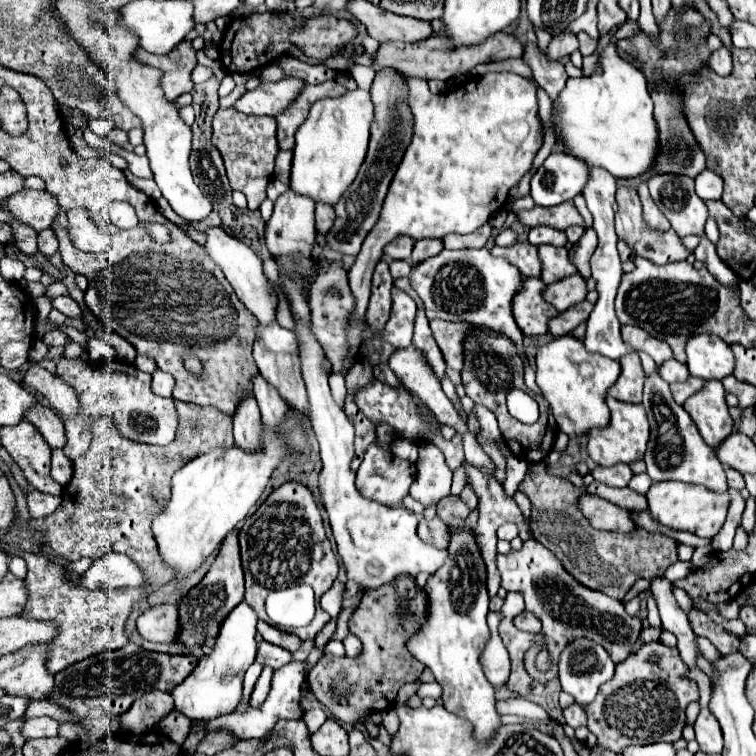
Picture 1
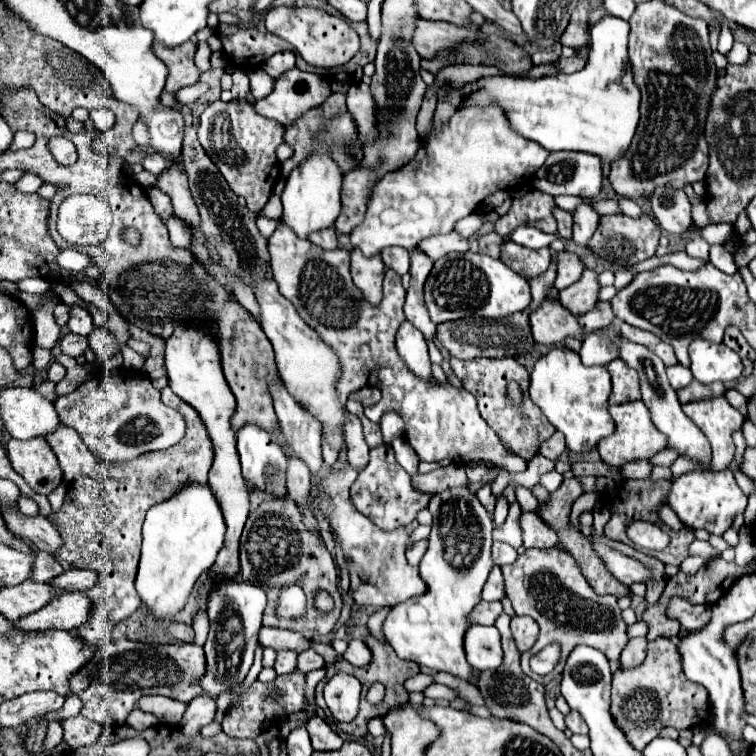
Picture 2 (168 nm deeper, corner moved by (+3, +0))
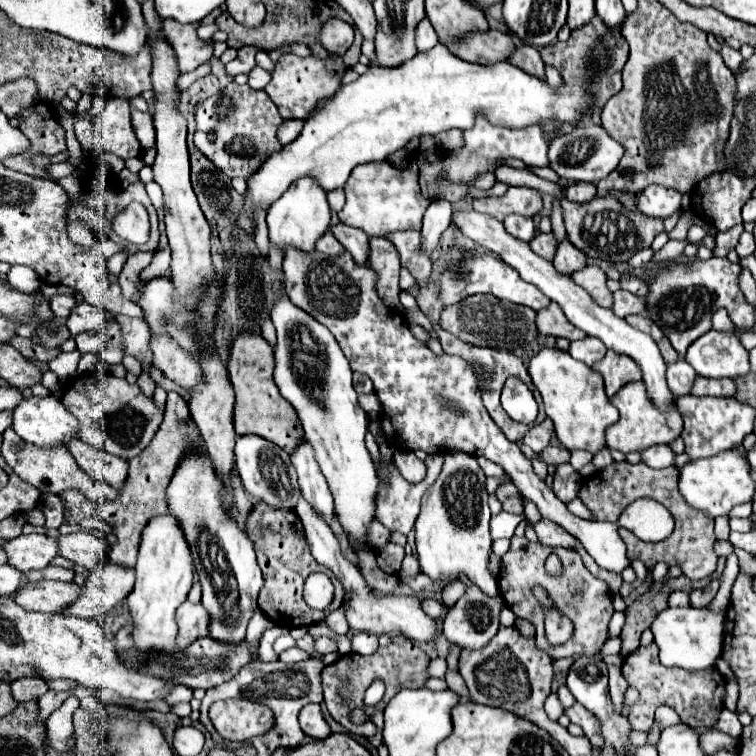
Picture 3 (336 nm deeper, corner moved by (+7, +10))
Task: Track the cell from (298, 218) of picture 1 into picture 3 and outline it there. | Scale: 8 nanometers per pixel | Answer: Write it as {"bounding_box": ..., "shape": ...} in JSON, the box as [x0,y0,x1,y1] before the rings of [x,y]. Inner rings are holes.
{"bounding_box":[282,246,630,574],"shape":[[[288,246],[284,250],[282,272],[284,272],[286,294],[292,300],[292,304],[296,304],[304,312],[308,312],[314,320],[318,320],[320,324],[330,328],[330,332],[334,334],[336,342],[340,344],[344,356],[350,362],[352,371],[364,373],[372,380],[374,392],[382,404],[382,418],[380,418],[382,422],[380,424],[382,424],[382,430],[384,430],[390,446],[404,448],[404,450],[424,450],[428,454],[434,454],[434,452],[444,454],[444,452],[456,450],[456,452],[466,452],[472,456],[484,456],[484,458],[500,464],[508,472],[508,476],[512,478],[512,482],[520,490],[520,494],[524,498],[530,498],[538,506],[538,510],[544,518],[554,520],[568,534],[572,534],[576,540],[580,540],[582,546],[586,548],[586,552],[596,560],[596,564],[600,568],[620,574],[624,568],[630,566],[630,560],[626,554],[626,544],[618,536],[618,524],[586,522],[586,520],[574,516],[566,508],[566,504],[556,498],[552,488],[534,472],[530,460],[522,454],[520,446],[516,442],[510,442],[502,434],[502,430],[494,424],[494,420],[482,406],[478,378],[476,378],[474,368],[458,356],[448,356],[448,354],[434,356],[434,352],[428,346],[424,346],[420,340],[416,340],[412,336],[412,332],[408,330],[408,324],[404,324],[404,318],[398,316],[396,312],[392,314],[392,310],[378,296],[378,292],[376,292],[378,274],[372,268],[356,266],[348,252],[344,252],[340,256],[328,256],[328,254],[322,254],[316,250],[306,252],[306,250],[300,250],[300,248],[294,250],[294,246]]]}

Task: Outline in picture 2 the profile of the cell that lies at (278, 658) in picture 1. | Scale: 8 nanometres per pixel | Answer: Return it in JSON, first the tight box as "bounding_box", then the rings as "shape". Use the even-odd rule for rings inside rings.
{"bounding_box":[274,650,298,674],"shape":[[[282,650],[282,652],[278,652],[274,668],[276,668],[278,674],[290,674],[290,672],[296,670],[296,662],[298,662],[298,652]]]}

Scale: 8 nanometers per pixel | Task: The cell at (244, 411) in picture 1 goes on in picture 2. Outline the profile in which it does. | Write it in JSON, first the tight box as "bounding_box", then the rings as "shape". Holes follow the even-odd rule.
{"bounding_box":[236,424,286,498],"shape":[[[254,424],[238,430],[236,438],[244,480],[274,498],[286,498],[286,456],[282,448]]]}

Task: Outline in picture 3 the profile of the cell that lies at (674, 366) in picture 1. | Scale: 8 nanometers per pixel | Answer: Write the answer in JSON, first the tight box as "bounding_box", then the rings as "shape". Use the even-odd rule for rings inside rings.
{"bounding_box":[666,360,696,398],"shape":[[[678,360],[674,364],[668,364],[666,380],[668,380],[668,388],[672,390],[672,394],[676,398],[690,394],[690,386],[694,384],[694,378],[696,378],[696,372],[686,360]]]}

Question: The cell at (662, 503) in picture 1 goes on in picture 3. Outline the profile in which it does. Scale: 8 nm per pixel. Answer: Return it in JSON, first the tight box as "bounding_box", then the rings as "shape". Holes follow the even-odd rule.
{"bounding_box":[680,450,754,518],"shape":[[[726,450],[720,452],[712,458],[700,458],[700,460],[690,460],[680,468],[680,494],[686,498],[686,502],[708,514],[710,518],[726,516],[734,506],[750,502],[754,496],[754,482],[750,478],[750,466],[748,462],[736,452],[736,450]]]}

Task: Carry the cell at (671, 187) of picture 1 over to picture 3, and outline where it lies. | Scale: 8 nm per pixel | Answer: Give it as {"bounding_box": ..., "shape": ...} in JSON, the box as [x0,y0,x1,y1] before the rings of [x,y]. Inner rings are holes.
{"bounding_box":[636,184,682,218],"shape":[[[652,184],[640,194],[636,206],[646,216],[668,218],[682,208],[680,200],[682,200],[682,194],[678,190],[670,190],[670,188]]]}

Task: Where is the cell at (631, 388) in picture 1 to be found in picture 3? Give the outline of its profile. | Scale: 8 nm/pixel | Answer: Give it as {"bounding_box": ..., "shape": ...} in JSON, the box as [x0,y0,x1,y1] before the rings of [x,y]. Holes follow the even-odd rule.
{"bounding_box":[592,350,642,396],"shape":[[[608,350],[606,356],[602,360],[598,360],[592,368],[604,376],[608,396],[614,396],[628,382],[642,380],[642,374],[640,374],[636,362],[632,358],[614,354],[612,350]]]}

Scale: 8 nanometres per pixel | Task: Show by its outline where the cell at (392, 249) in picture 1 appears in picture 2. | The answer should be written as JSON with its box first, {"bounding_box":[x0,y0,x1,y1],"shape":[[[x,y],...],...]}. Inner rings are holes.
{"bounding_box":[380,248,410,276],"shape":[[[384,248],[380,252],[386,268],[392,268],[398,276],[404,276],[410,270],[410,252],[406,248]]]}

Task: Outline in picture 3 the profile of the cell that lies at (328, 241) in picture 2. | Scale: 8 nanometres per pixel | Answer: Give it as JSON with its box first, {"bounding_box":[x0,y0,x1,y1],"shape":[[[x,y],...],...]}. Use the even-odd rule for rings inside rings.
{"bounding_box":[316,230,344,256],"shape":[[[328,230],[324,236],[318,238],[318,242],[316,242],[316,250],[322,250],[322,252],[326,252],[326,254],[334,254],[334,256],[338,256],[338,254],[344,252],[342,244],[334,238],[334,234],[332,234],[330,230]]]}

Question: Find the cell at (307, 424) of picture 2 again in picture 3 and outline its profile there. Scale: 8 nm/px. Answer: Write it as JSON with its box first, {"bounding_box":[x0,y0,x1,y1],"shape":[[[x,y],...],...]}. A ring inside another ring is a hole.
{"bounding_box":[290,438,334,522],"shape":[[[304,438],[290,454],[290,460],[298,472],[302,496],[306,496],[306,500],[310,500],[310,504],[326,518],[326,522],[330,522],[334,512],[334,502],[332,502],[330,488],[326,484],[326,478],[320,472],[320,466],[316,462],[312,444]]]}

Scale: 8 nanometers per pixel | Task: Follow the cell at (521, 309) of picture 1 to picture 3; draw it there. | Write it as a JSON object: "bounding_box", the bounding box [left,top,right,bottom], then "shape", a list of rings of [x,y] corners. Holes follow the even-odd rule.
{"bounding_box":[536,302,586,340],"shape":[[[550,302],[546,308],[538,310],[536,314],[536,328],[540,334],[544,336],[562,336],[568,340],[580,340],[582,336],[586,338],[586,334],[582,334],[582,330],[578,330],[576,326],[572,326],[568,322],[568,318],[562,314],[562,310],[558,310],[558,306],[554,306],[554,302]]]}

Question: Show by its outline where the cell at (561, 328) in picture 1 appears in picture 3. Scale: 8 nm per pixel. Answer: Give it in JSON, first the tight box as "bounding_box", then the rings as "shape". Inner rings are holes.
{"bounding_box":[612,290,644,318],"shape":[[[618,290],[618,292],[614,292],[612,312],[618,318],[626,318],[628,314],[640,314],[640,312],[644,312],[644,302],[642,302],[642,298],[634,296],[632,292]]]}

